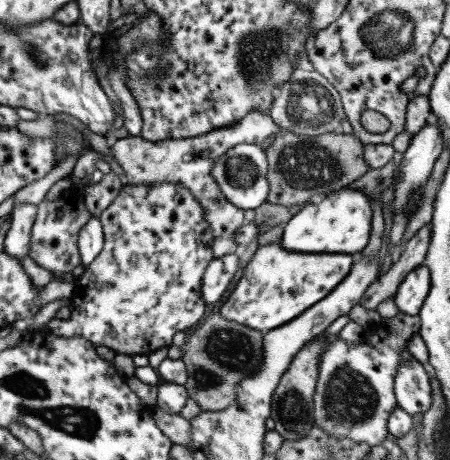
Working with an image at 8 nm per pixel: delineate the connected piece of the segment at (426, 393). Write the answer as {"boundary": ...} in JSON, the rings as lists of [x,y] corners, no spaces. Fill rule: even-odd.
{"boundary":[[[403,358],[394,381],[398,407],[411,415],[426,412],[432,404],[431,377],[418,360]]]}

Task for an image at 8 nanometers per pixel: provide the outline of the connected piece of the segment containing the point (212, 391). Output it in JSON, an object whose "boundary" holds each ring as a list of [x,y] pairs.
{"boundary":[[[212,314],[201,323],[181,348],[181,360],[188,370],[188,381],[184,386],[188,398],[193,398],[202,411],[224,410],[236,400],[240,382],[251,378],[261,368],[265,358],[262,347],[265,332],[230,322],[220,314]]]}

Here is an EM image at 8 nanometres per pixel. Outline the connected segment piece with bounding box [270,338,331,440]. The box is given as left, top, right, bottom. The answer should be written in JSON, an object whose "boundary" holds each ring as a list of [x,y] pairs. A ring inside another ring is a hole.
{"boundary":[[[323,338],[314,340],[312,344],[304,345],[304,348],[300,352],[296,353],[295,358],[292,360],[290,366],[283,375],[282,380],[276,387],[275,394],[272,397],[270,418],[275,422],[274,431],[278,432],[284,440],[299,440],[305,438],[308,432],[311,431],[312,425],[314,425],[313,417],[313,396],[316,392],[316,385],[319,378],[320,362],[326,346],[330,345],[330,338]]]}

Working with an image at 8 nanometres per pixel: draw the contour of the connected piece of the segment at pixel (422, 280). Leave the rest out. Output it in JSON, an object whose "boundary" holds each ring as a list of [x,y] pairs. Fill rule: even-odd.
{"boundary":[[[422,264],[417,266],[398,286],[395,294],[395,304],[400,313],[417,316],[425,304],[431,287],[429,268]]]}

